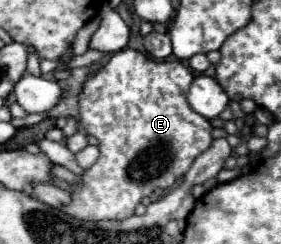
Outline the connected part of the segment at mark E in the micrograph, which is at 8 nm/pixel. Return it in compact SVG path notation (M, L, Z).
M122 49L118 53L112 55L112 59L94 75L90 75L84 85L82 85L82 91L80 91L80 123L82 127L86 129L88 135L94 135L98 141L100 141L100 157L96 159L96 163L92 167L88 167L82 175L80 175L80 181L72 185L72 191L70 191L70 197L72 201L68 205L62 205L60 209L66 211L68 215L72 215L74 219L82 219L82 221L104 221L104 219L126 219L130 215L134 215L134 209L136 205L142 201L142 197L148 197L154 189L162 187L162 189L170 189L176 179L180 179L192 165L192 161L210 147L212 143L212 125L206 117L198 115L186 101L186 93L190 89L190 83L192 83L194 75L192 71L180 63L180 61L152 61L148 59L144 53L136 51L136 49Z

